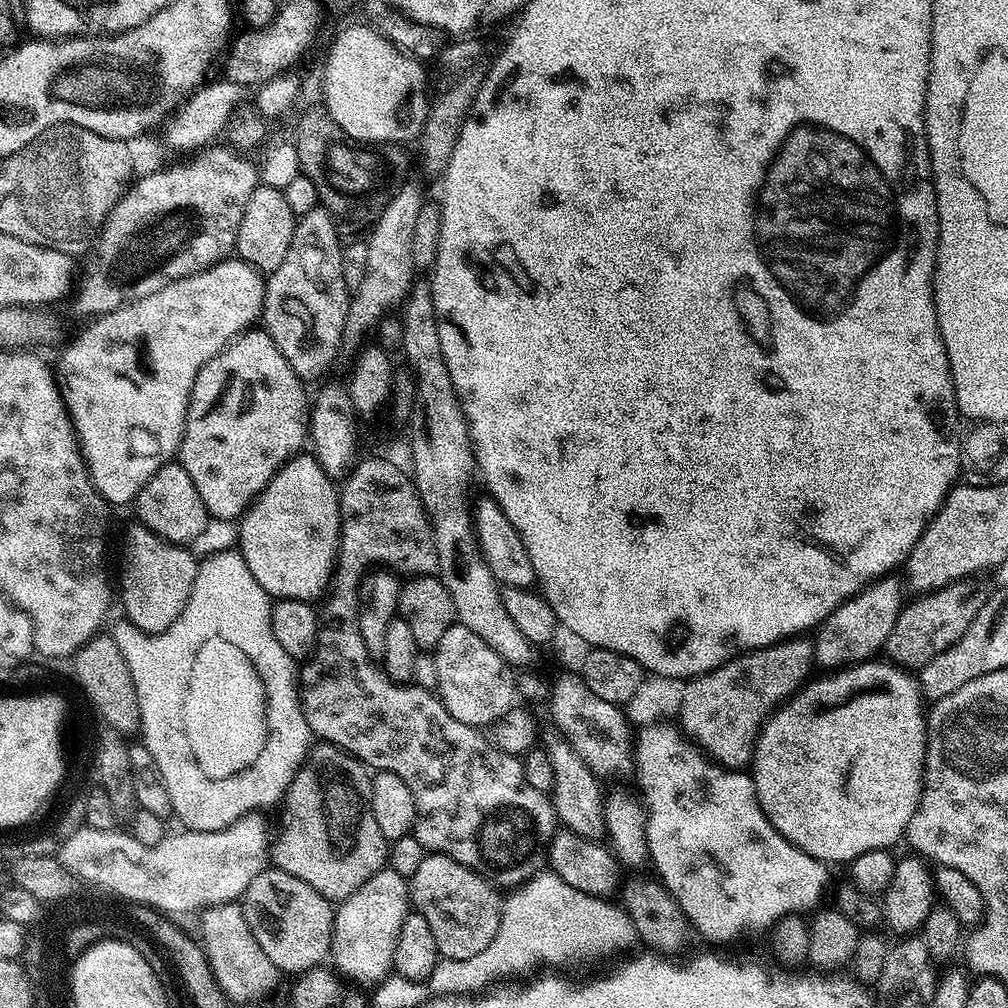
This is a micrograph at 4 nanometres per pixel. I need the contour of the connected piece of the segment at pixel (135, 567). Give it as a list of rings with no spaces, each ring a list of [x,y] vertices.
[[[134,524],[124,542],[124,560],[118,580],[118,600],[124,603],[123,615],[146,633],[163,632],[169,628],[184,603],[194,591],[198,565],[181,545],[174,545],[156,536],[147,527]]]

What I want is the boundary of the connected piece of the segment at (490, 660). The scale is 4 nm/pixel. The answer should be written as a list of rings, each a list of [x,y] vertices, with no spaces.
[[[453,622],[448,627],[435,646],[434,657],[438,670],[435,691],[446,710],[463,724],[480,730],[485,727],[483,724],[494,725],[514,708],[516,680],[512,677],[513,669],[465,624]]]

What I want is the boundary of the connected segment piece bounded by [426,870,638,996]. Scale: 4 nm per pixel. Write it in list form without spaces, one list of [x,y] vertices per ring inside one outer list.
[[[541,870],[503,897],[498,934],[494,934],[486,950],[468,958],[468,964],[445,964],[440,959],[426,984],[448,988],[446,996],[480,994],[496,986],[491,984],[511,976],[524,976],[539,964],[549,964],[552,970],[560,970],[556,968],[563,964],[596,964],[614,955],[616,948],[624,952],[637,947],[634,922],[619,903],[612,903],[616,902],[574,890],[570,882],[562,882],[554,871]]]

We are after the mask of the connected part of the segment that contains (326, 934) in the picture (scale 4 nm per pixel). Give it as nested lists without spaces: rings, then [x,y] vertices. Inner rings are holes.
[[[269,866],[250,882],[242,897],[244,917],[258,938],[258,946],[281,973],[303,974],[321,967],[332,951],[333,901],[328,900],[310,882],[286,874],[286,870]],[[325,960],[325,961],[324,961]]]

